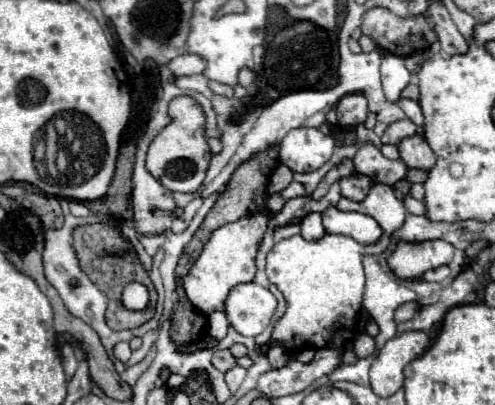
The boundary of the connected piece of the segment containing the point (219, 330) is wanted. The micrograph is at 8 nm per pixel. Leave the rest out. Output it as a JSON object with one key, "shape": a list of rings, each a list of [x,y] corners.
{"shape":[[[214,312],[208,318],[208,334],[216,340],[222,340],[228,334],[228,318],[224,312]]]}

